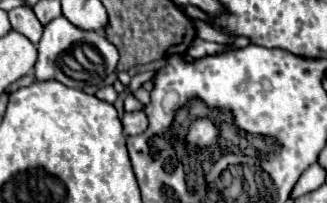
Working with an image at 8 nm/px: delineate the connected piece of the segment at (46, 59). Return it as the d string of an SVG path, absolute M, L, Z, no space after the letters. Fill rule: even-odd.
M60 17L60 19L54 19L52 23L48 23L48 27L44 27L44 35L38 43L38 61L34 65L34 75L38 81L60 81L62 85L66 87L74 87L74 89L80 89L80 91L86 91L86 93L96 93L100 83L104 83L104 77L106 75L112 75L116 71L116 63L118 63L118 51L116 47L112 47L112 43L108 43L108 39L104 39L104 35L98 35L98 33L92 33L92 31L82 31L78 27L74 27L66 17ZM74 45L90 45L100 57L102 57L102 71L104 73L94 73L94 71L84 71L84 67L80 67L74 61L66 61L66 57L72 57L72 49Z

